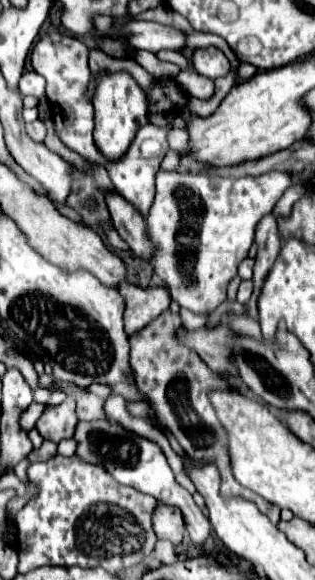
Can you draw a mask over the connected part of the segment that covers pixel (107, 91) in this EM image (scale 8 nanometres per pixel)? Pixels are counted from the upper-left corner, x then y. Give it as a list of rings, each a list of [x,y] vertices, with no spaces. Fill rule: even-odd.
[[[127,73],[99,75],[99,89],[95,93],[95,145],[107,161],[119,161],[131,147],[137,131],[147,123],[147,101],[143,89]]]

